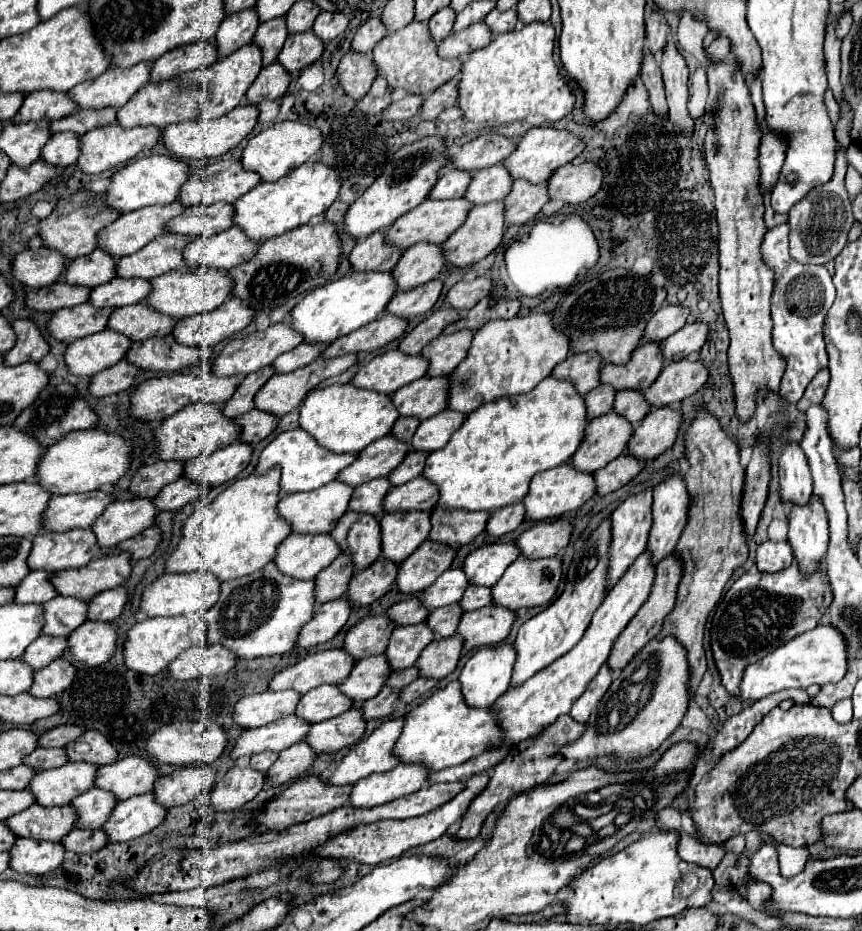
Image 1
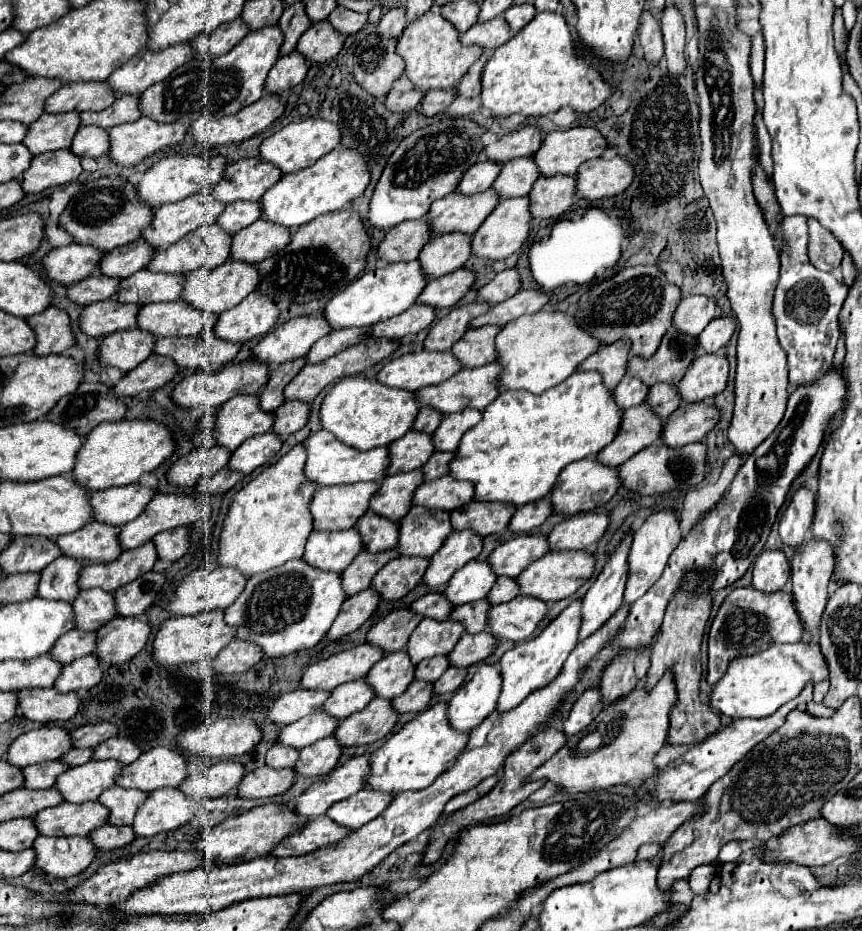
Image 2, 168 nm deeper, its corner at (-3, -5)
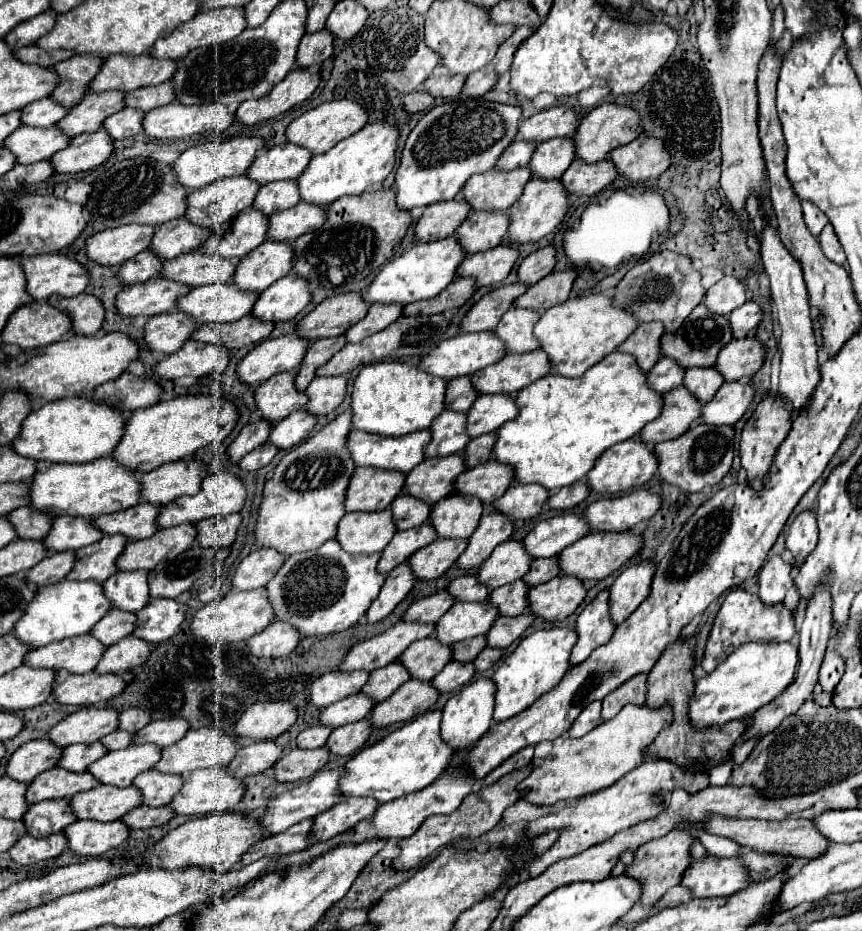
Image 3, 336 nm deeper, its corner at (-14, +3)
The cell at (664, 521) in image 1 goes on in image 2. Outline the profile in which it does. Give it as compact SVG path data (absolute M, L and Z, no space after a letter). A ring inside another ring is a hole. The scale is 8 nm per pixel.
M664 507L656 513L652 513L644 521L644 525L634 533L634 543L632 543L632 551L630 551L630 575L628 575L628 583L626 583L626 591L624 591L626 603L634 603L660 579L660 575L668 563L668 557L672 555L672 551L678 547L680 541L682 541L682 531L678 525L678 515L672 507Z

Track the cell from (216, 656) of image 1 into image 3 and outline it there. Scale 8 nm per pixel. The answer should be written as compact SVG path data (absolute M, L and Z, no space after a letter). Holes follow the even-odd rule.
M273 621L267 629L247 639L247 647L255 657L287 657L301 641L299 631L287 621Z

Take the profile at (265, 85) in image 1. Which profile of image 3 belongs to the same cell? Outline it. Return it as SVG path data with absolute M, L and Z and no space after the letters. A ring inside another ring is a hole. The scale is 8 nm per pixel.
M321 29L317 33L305 33L297 51L297 63L301 67L319 67L333 55L335 35L329 29Z

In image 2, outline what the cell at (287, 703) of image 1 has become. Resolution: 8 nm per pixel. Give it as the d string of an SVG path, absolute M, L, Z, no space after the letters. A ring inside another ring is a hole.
M296 689L292 693L286 693L278 697L272 707L266 711L266 719L272 721L274 725L288 725L304 715L310 715L314 711L322 709L322 703L326 701L330 693L328 691L308 691L308 689Z

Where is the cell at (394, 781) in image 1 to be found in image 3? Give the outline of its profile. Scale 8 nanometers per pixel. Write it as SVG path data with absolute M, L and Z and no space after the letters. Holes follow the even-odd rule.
M367 797L345 799L345 801L335 803L331 809L315 817L315 823L309 835L311 837L309 845L323 843L327 839L333 839L335 835L349 831L355 823L375 815L375 811L377 811L375 799L367 799Z

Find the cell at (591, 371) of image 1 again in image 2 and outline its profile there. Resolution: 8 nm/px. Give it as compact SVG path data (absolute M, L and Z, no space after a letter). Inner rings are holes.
M616 341L608 347L600 347L600 351L592 353L578 365L578 371L598 371L602 375L604 387L614 389L616 383L624 377L624 367L630 357L628 341Z

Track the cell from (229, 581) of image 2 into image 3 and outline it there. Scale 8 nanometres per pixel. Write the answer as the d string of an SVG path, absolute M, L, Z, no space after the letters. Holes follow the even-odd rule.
M263 547L263 549L249 553L235 571L233 589L247 591L247 589L265 587L277 575L277 571L283 567L283 563L285 563L283 553L279 553L275 549Z

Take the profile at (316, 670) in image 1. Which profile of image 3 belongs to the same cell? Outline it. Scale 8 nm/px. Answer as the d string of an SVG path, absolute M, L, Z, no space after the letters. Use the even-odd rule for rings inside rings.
M397 623L385 633L357 643L345 657L341 671L375 671L399 659L399 655L417 639L431 637L435 633L435 623Z

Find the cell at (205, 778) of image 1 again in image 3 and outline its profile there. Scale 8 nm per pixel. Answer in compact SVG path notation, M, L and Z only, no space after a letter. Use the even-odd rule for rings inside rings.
M259 741L249 747L241 747L235 759L229 763L227 771L231 771L239 779L245 779L249 775L257 775L271 769L281 755L283 745L277 745L273 741Z

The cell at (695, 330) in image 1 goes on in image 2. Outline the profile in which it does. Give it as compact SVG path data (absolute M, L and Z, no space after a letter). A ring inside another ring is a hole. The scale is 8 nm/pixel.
M718 317L708 323L708 327L696 335L698 353L718 353L730 341L736 325L730 317Z

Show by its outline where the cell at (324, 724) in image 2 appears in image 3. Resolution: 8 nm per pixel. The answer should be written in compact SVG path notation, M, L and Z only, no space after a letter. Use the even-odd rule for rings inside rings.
M357 693L357 695L351 695L347 699L341 699L329 707L325 707L321 711L321 717L319 717L319 723L327 723L329 727L339 727L339 725L347 725L347 723L355 723L355 721L361 721L365 719L373 707L377 703L365 695L365 693Z

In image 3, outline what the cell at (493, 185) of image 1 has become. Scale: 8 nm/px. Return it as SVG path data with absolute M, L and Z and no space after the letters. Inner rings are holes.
M555 137L555 139L539 143L535 157L531 159L529 165L535 177L557 179L567 171L573 159L575 159L573 137Z

